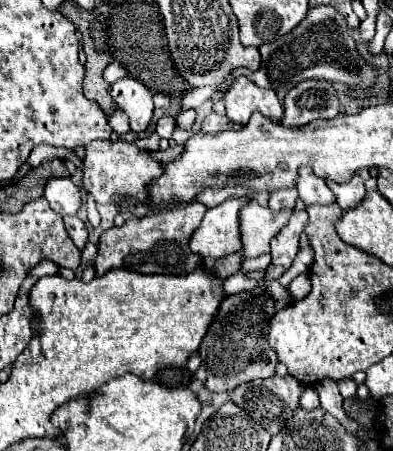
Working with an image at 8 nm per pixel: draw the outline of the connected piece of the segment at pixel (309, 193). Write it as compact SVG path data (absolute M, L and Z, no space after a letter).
M301 168L299 176L297 176L297 192L299 198L305 202L305 206L313 206L313 204L333 204L333 192L327 188L327 184L323 182L323 178L315 176L311 168Z

